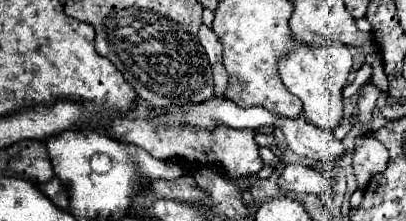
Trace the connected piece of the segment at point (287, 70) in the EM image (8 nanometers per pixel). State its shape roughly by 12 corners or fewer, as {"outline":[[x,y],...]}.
{"outline":[[303,45],[279,59],[283,85],[309,123],[343,119],[351,51]]}

